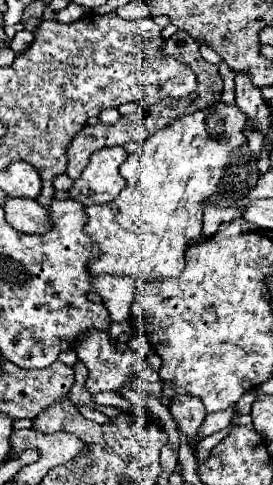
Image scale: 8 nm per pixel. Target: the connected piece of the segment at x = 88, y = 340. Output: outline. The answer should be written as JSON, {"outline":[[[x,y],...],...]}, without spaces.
{"outline":[[[86,329],[84,333],[80,333],[80,337],[74,345],[74,351],[78,353],[78,359],[82,359],[88,367],[86,391],[90,395],[96,395],[100,391],[118,391],[118,389],[122,389],[126,379],[138,371],[138,359],[144,357],[136,351],[128,351],[128,353],[116,351],[116,347],[110,343],[108,335],[102,329]]]}

